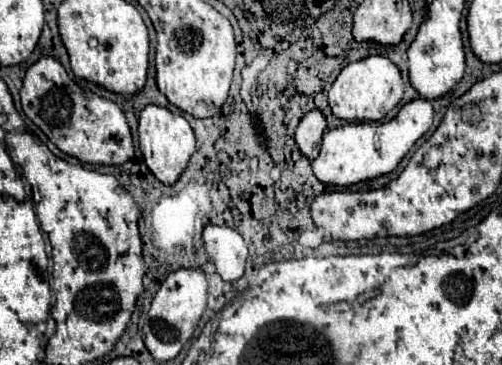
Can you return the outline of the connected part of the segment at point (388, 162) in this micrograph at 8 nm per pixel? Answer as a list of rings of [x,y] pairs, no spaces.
[[[415,99],[403,105],[395,119],[381,125],[357,123],[357,125],[341,125],[337,129],[325,131],[319,157],[311,161],[315,177],[331,187],[349,187],[367,179],[375,179],[379,175],[391,173],[397,169],[405,153],[415,145],[423,133],[433,125],[433,107],[425,99]]]

